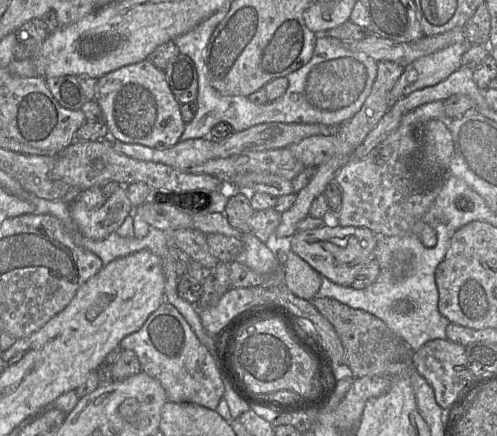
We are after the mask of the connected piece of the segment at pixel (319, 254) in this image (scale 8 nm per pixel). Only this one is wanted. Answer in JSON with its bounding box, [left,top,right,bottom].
[290,225,384,286]

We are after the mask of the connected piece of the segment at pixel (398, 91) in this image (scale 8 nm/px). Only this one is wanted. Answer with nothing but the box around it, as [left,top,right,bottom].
[389,43,471,107]

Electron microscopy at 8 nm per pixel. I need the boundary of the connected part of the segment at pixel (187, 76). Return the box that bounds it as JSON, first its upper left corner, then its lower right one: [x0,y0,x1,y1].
[165,53,198,104]

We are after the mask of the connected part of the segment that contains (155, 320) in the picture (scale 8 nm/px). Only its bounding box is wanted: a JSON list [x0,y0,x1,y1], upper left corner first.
[119,301,225,411]

